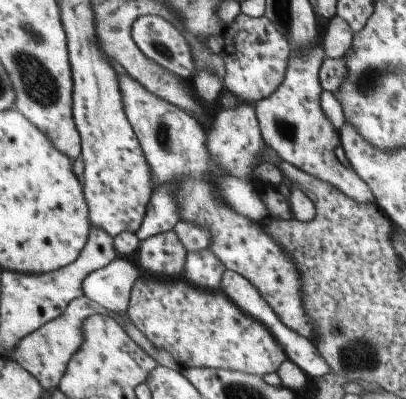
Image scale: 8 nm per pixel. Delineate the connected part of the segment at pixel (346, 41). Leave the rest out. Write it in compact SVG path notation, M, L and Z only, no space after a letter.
M337 16L331 18L321 39L327 57L330 59L346 57L348 51L352 49L354 33L352 27L350 27L350 23L346 23L346 19L343 21L342 17Z

